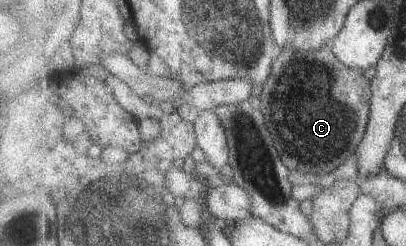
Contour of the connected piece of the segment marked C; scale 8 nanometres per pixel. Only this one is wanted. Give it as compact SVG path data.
M327 44L321 50L295 51L289 48L282 50L273 66L273 74L263 86L261 109L267 116L269 130L275 138L285 164L295 171L304 174L333 174L335 171L346 172L360 148L372 117L372 80L367 80L361 68L345 66Z

